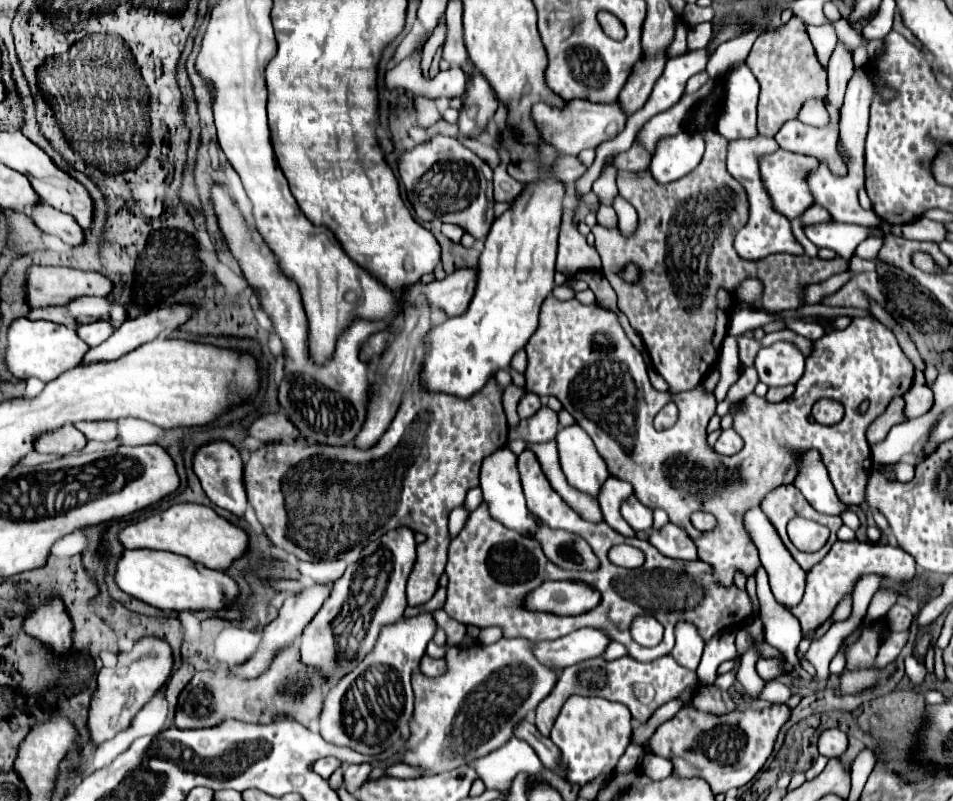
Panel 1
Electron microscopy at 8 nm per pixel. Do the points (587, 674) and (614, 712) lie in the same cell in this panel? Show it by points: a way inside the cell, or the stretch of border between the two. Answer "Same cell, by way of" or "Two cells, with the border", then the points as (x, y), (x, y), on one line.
Two cells, with the border (549, 737), (554, 721), (558, 718), (564, 703), (572, 695), (596, 696), (608, 699), (608, 701), (624, 703), (624, 705), (629, 707), (635, 722)

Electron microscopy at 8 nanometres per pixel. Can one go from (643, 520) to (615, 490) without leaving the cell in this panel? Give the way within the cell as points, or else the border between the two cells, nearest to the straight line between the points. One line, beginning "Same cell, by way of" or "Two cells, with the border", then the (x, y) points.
Two cells, with the border (633, 494), (631, 494), (627, 499), (621, 500), (620, 513), (622, 514), (622, 517), (625, 519), (625, 522), (628, 523), (628, 525), (635, 532)

